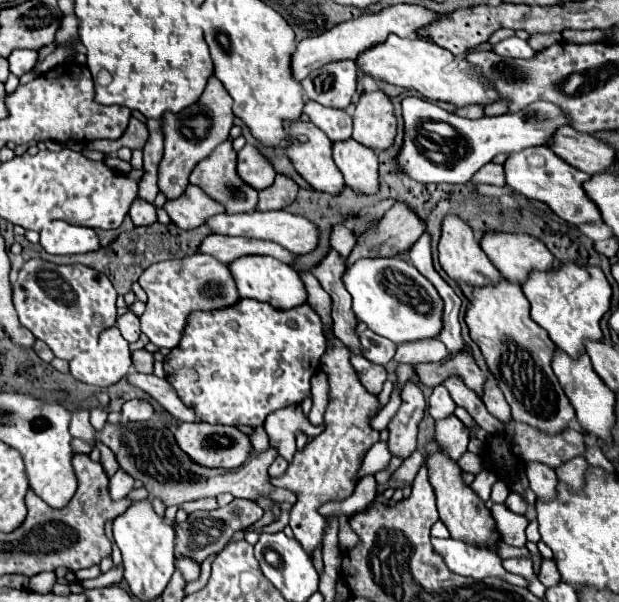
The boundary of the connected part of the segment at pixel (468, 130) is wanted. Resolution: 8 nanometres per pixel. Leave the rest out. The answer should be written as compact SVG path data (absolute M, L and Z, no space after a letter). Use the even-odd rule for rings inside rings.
M413 95L405 97L401 107L403 107L405 135L403 135L403 145L393 163L401 175L421 183L467 183L495 155L523 151L525 147L531 145L547 145L553 131L559 125L567 123L563 113L559 113L555 105L547 105L545 101L529 105L527 109L521 109L517 113L505 113L499 117L481 117L481 119L459 117L427 99ZM429 123L445 123L447 133L433 131L435 125Z

